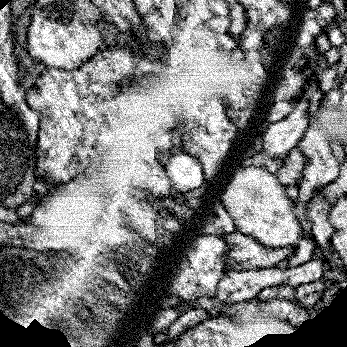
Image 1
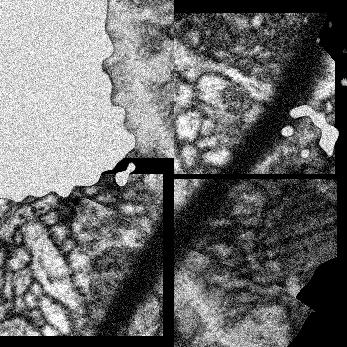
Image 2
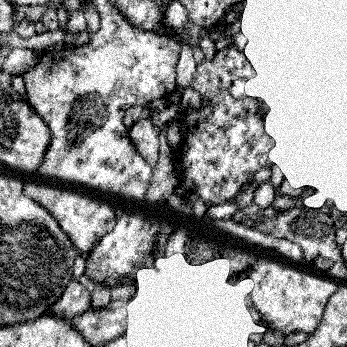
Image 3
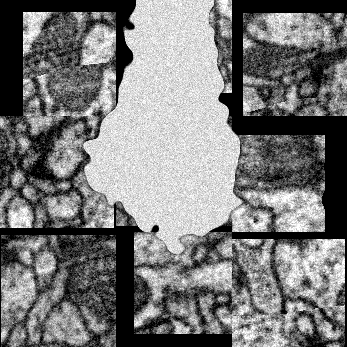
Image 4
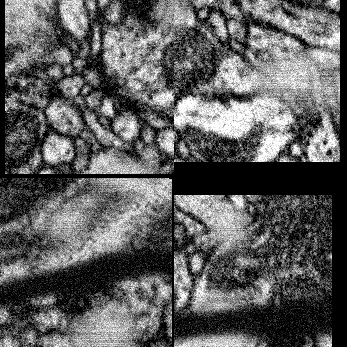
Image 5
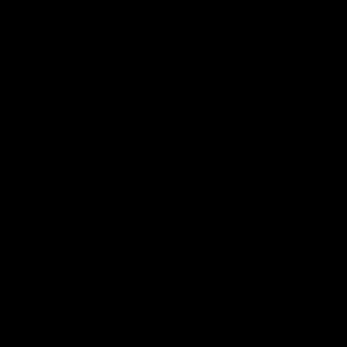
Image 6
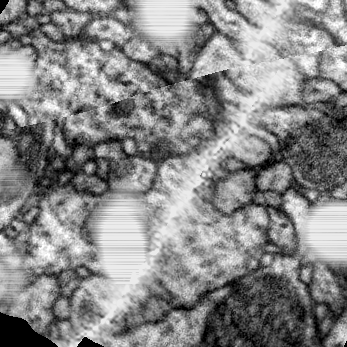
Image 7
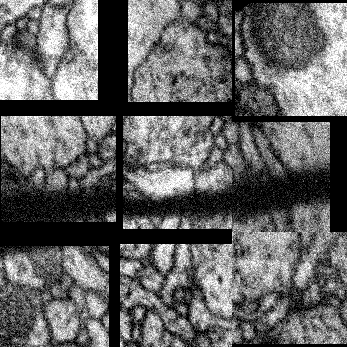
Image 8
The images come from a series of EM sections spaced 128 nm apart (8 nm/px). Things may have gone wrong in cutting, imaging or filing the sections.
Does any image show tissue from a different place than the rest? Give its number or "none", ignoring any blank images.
none

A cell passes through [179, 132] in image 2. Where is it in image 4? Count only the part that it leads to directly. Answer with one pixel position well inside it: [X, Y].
[20, 213]

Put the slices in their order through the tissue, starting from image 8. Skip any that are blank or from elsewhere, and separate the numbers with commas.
8, 3, 4, 7, 1, 5, 2

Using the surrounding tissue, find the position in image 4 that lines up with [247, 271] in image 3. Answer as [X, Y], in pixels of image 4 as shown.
[47, 294]

